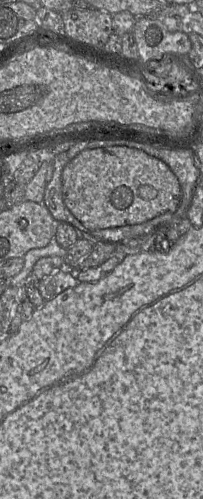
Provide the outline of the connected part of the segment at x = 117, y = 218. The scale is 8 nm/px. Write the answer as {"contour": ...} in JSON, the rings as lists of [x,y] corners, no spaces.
{"contour":[[[108,146],[80,152],[64,167],[62,183],[67,208],[85,227],[94,230],[141,224],[166,212],[174,212],[182,200],[179,180],[165,162],[142,150],[125,146]]]}

